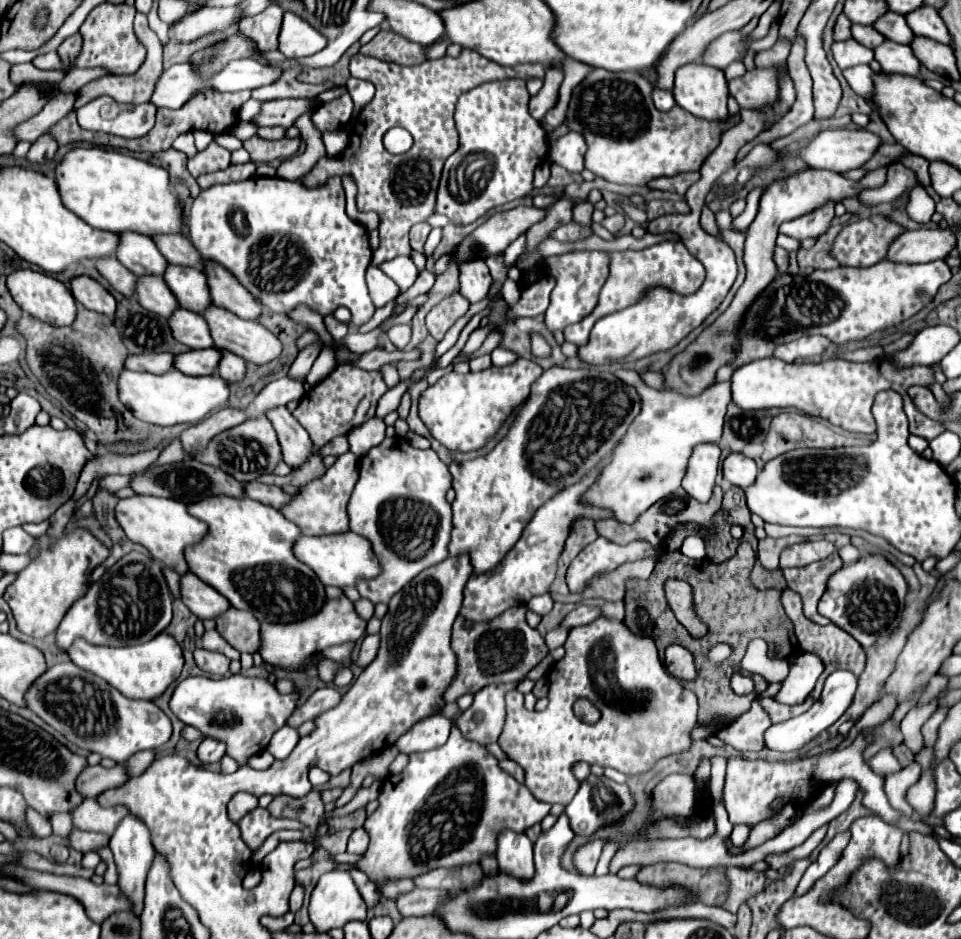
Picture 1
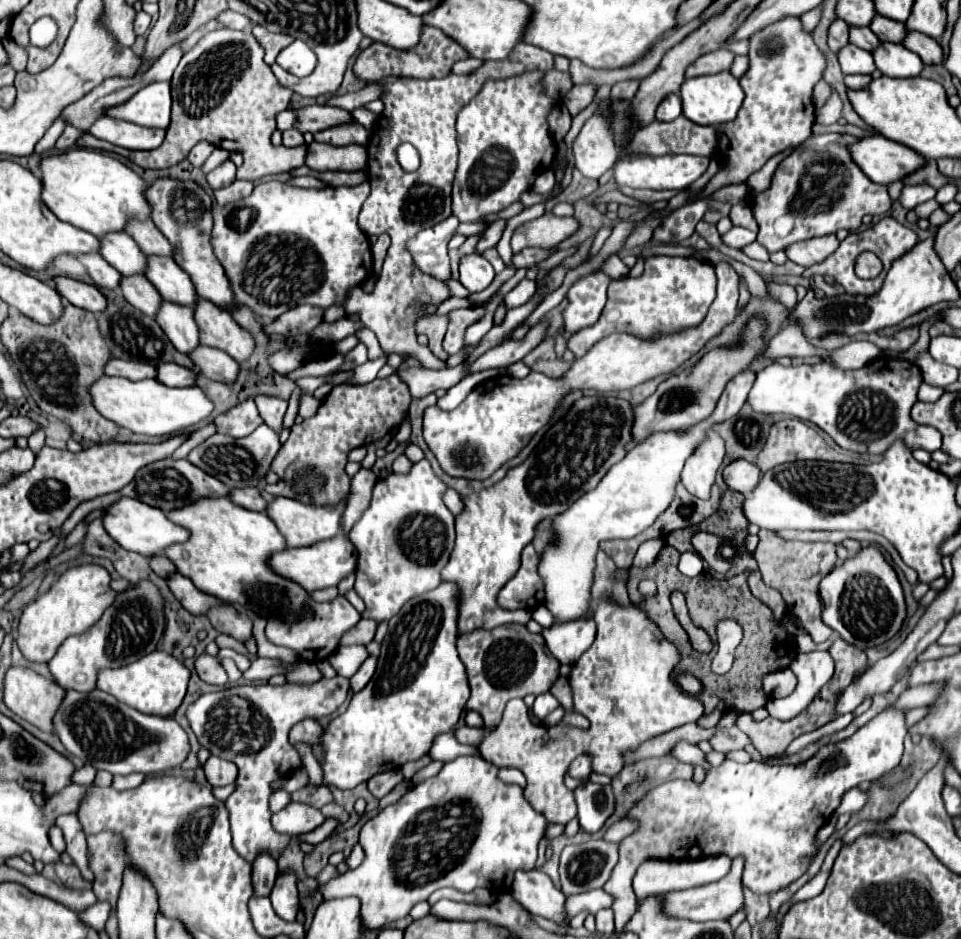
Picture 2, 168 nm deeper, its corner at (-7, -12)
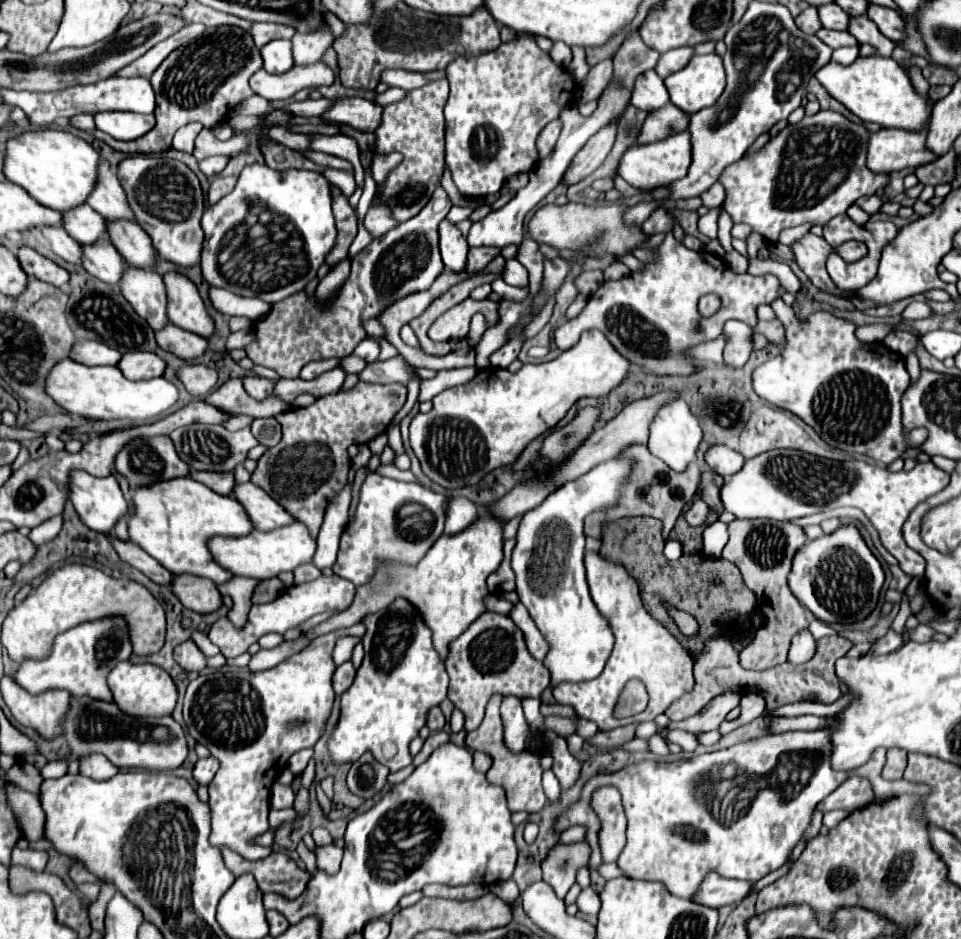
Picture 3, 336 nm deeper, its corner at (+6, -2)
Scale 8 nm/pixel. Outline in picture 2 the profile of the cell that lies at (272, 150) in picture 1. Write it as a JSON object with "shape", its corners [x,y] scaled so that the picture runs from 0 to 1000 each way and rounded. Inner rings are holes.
{"shape":[[[226,31],[215,35],[199,54],[195,54],[186,67],[186,71],[180,78],[178,84],[178,103],[180,103],[180,114],[178,114],[178,133],[174,137],[174,146],[168,157],[159,161],[134,161],[122,154],[116,154],[107,148],[101,148],[97,144],[86,144],[80,154],[91,157],[91,159],[105,159],[105,161],[118,161],[140,176],[149,180],[174,180],[190,171],[199,157],[213,148],[224,157],[236,159],[236,161],[251,161],[253,163],[253,175],[247,180],[247,191],[272,191],[276,186],[288,186],[288,184],[299,184],[307,178],[313,178],[317,174],[317,163],[319,157],[284,157],[282,154],[282,142],[286,140],[286,125],[288,120],[297,118],[303,108],[303,95],[297,95],[288,88],[282,71],[274,65],[274,50],[267,46],[267,42],[261,35],[255,33],[245,33],[245,31]]]}

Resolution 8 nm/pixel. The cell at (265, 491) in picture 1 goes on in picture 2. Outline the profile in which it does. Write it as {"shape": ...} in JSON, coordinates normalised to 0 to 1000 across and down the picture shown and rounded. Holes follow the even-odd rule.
{"shape":[[[267,519],[240,521],[238,531],[240,531],[245,538],[251,538],[251,540],[261,542],[261,544],[276,544],[276,540],[278,540],[278,534],[270,527]]]}

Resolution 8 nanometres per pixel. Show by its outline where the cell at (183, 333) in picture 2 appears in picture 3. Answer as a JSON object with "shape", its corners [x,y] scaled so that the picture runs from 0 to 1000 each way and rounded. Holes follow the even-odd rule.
{"shape":[[[133,284],[127,295],[127,314],[139,327],[139,331],[156,344],[160,353],[166,353],[175,344],[173,335],[173,306],[169,293],[154,286]]]}

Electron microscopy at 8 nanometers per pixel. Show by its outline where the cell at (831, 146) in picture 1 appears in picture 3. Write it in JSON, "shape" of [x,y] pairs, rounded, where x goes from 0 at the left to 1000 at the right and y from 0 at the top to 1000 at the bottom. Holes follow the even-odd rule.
{"shape":[[[916,137],[905,144],[901,178],[909,184],[930,184],[943,178],[957,178],[974,169],[964,157],[961,142]]]}

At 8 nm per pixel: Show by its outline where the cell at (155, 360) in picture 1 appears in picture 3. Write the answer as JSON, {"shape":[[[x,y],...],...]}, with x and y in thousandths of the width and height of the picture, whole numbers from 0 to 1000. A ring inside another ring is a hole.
{"shape":[[[79,363],[73,374],[73,382],[87,389],[123,389],[127,378],[102,363]]]}

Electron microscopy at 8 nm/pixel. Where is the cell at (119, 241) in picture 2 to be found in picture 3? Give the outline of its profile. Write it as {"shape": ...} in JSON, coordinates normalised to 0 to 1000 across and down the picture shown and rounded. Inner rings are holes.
{"shape":[[[83,218],[83,220],[69,225],[67,240],[69,240],[69,246],[85,261],[112,255],[110,235],[92,218]]]}

